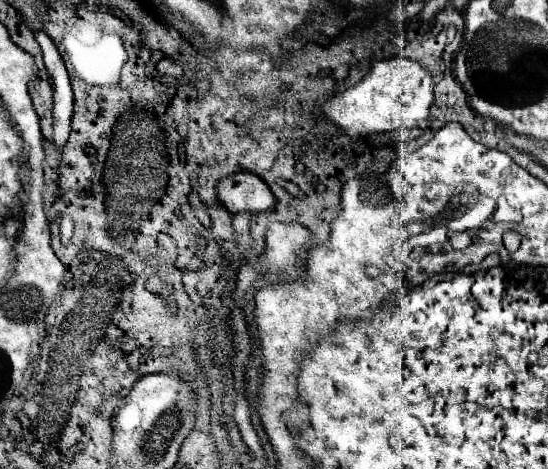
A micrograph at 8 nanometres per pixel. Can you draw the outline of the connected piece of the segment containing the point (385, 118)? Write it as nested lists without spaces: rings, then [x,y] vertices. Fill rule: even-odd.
[[[396,56],[396,58],[390,58],[390,60],[374,62],[370,72],[358,84],[354,84],[348,90],[336,94],[332,100],[328,100],[324,104],[324,114],[330,122],[334,122],[350,138],[394,132],[394,130],[400,130],[400,128],[420,128],[424,124],[424,120],[428,118],[428,108],[434,100],[432,90],[434,90],[434,78],[430,76],[430,72],[426,72],[414,60],[408,60],[404,56]]]

